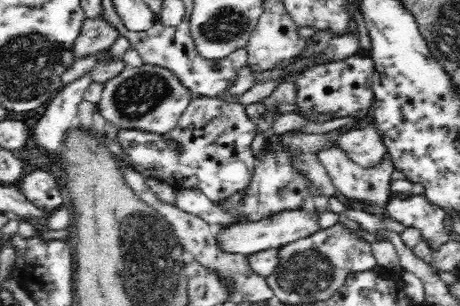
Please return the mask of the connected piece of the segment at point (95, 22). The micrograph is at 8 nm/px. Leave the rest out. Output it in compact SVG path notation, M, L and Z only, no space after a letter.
M86 18L82 33L76 38L74 45L76 59L94 56L102 49L108 50L120 36L122 36L120 30L111 23L104 24L99 19Z

